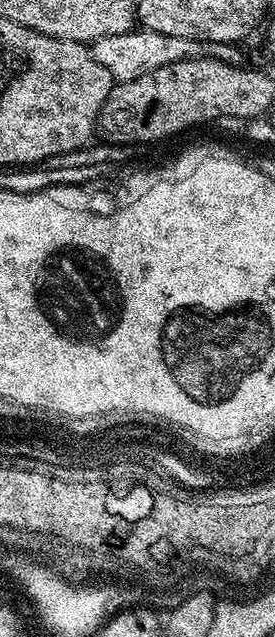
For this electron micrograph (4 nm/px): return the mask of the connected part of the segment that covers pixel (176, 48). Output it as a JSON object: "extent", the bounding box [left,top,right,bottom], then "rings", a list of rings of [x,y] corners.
{"extent":[89,27,240,82],"rings":[[[139,27],[137,30],[129,32],[105,36],[93,41],[89,45],[89,49],[96,58],[96,62],[100,62],[100,66],[104,66],[108,70],[108,74],[112,74],[115,81],[118,82],[135,80],[140,74],[146,74],[172,62],[196,60],[199,56],[207,55],[207,52],[209,52],[209,55],[216,57],[217,60],[223,60],[229,64],[239,63],[240,60],[237,52],[239,49],[233,44],[212,44],[208,48],[208,45],[199,40],[176,38],[175,36],[160,34],[156,30],[148,30],[144,27]]]}

